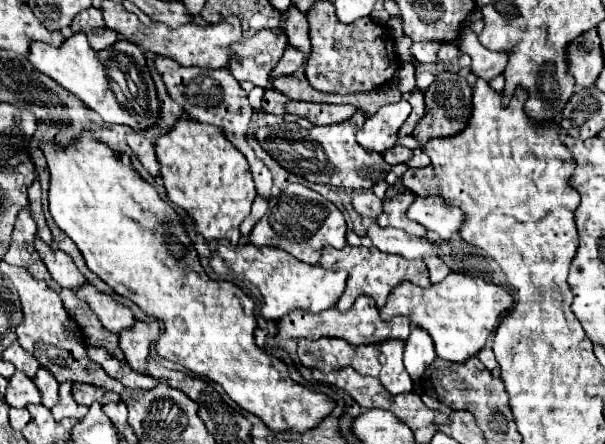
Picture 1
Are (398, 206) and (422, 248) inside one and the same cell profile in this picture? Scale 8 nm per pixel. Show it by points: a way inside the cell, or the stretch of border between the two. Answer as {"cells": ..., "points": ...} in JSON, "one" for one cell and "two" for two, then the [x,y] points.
{"cells":"two","points":[[376,222],[377,224],[379,224],[381,228],[391,227],[394,229],[401,229],[407,232],[407,234],[419,238],[430,237]]}

